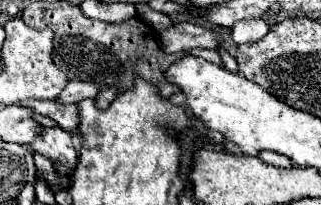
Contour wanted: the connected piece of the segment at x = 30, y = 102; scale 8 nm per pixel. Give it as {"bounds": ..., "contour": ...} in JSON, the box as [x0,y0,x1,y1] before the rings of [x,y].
{"bounds":[19,99,79,133],"contour":[[[25,99],[19,105],[31,109],[33,113],[53,119],[57,125],[61,125],[69,133],[73,133],[73,129],[77,129],[77,121],[79,121],[77,105],[59,103],[55,99]]]}

